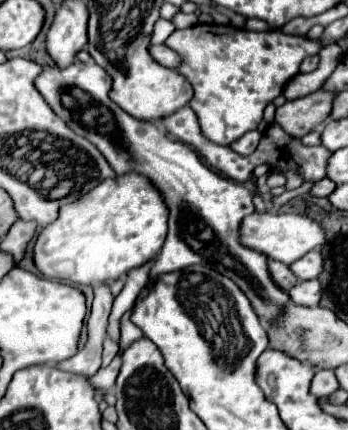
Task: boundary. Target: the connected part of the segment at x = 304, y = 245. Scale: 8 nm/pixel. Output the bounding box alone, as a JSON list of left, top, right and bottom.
[241,214,325,264]

